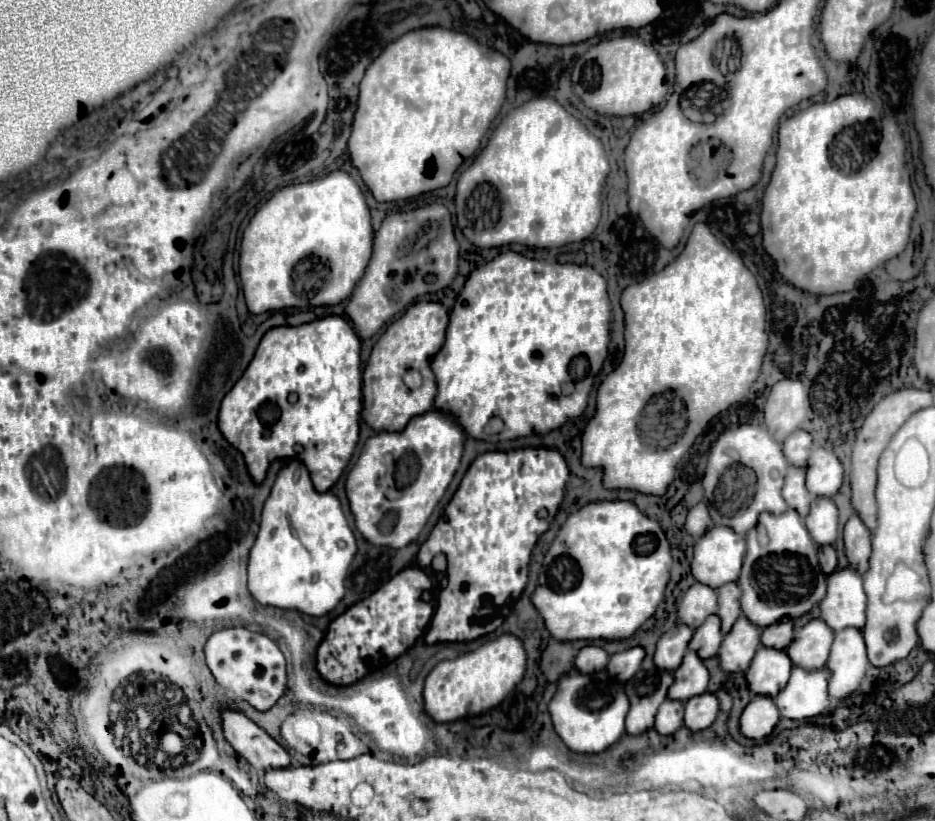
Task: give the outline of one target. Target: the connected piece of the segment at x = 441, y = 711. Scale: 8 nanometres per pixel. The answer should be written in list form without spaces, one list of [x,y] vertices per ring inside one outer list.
[[[502,634],[454,660],[442,660],[434,666],[424,684],[426,712],[436,722],[452,722],[464,716],[482,714],[498,706],[508,692],[512,692],[518,680],[522,680],[524,668],[526,652],[514,634]]]

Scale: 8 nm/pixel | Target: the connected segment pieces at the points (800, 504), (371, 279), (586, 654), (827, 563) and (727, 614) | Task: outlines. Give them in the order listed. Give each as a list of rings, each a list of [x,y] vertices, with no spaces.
[[[790,466],[784,480],[784,488],[782,488],[782,496],[788,502],[788,506],[798,508],[798,514],[802,518],[808,514],[810,502],[812,502],[812,494],[806,490],[804,478],[806,478],[806,468]]]
[[[430,204],[416,208],[412,212],[396,212],[384,218],[380,230],[374,236],[374,252],[370,258],[370,264],[366,266],[366,272],[362,280],[356,284],[346,314],[352,320],[356,332],[360,338],[372,338],[388,320],[392,320],[396,314],[404,312],[418,296],[444,290],[458,272],[458,242],[454,238],[454,226],[450,220],[450,212],[442,204]]]
[[[586,646],[578,652],[576,656],[576,668],[580,672],[596,672],[596,670],[602,670],[606,668],[608,664],[608,652],[600,646]]]
[[[820,546],[820,550],[818,550],[818,560],[820,560],[820,568],[826,572],[826,574],[830,574],[830,572],[834,572],[836,570],[836,550],[834,550],[834,546]]]
[[[728,582],[718,588],[718,616],[722,618],[722,634],[728,634],[732,624],[742,614],[740,608],[740,586],[736,582]]]

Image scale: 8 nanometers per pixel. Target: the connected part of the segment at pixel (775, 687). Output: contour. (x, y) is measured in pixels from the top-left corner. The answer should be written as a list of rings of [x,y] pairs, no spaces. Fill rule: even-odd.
[[[760,646],[748,672],[746,680],[754,694],[776,696],[790,680],[792,660],[786,650],[776,650],[768,646]]]

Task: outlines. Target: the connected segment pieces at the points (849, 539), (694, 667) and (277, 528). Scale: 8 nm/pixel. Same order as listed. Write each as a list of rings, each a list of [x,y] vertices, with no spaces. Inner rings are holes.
[[[852,514],[844,526],[844,544],[850,566],[860,574],[864,574],[868,570],[868,558],[872,554],[872,546],[870,546],[870,530],[864,526],[858,514]]]
[[[688,652],[680,664],[680,668],[674,670],[674,684],[670,686],[668,698],[686,702],[690,696],[698,696],[706,692],[708,686],[708,670],[700,656],[696,652]]]
[[[294,458],[278,472],[262,508],[260,532],[248,560],[248,590],[264,606],[324,616],[346,592],[344,578],[356,550],[356,538],[338,496],[316,492],[306,466]]]

